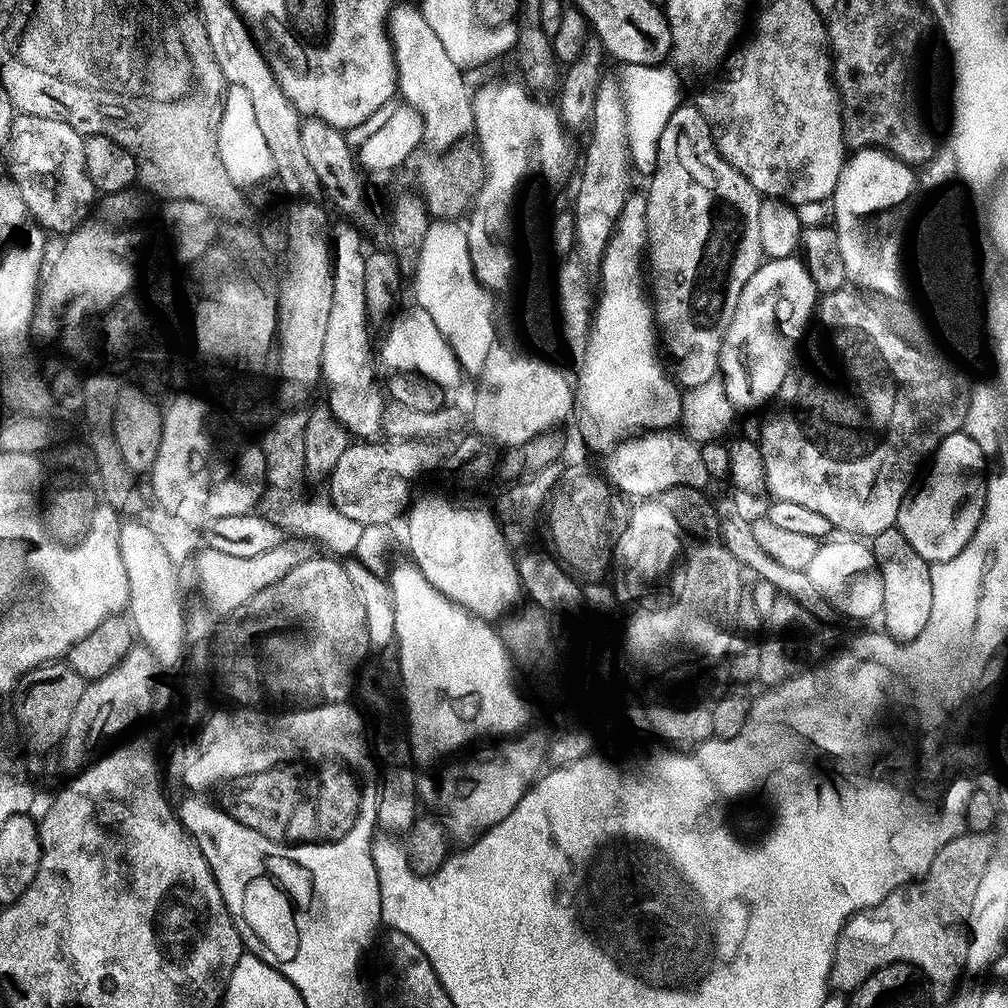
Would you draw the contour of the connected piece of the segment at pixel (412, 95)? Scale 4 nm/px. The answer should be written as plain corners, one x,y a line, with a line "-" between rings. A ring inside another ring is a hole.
397,3
396,7
388,13
388,36
392,39
392,53
396,59
396,82
399,95
404,95
403,103
409,108
416,108
424,123
424,144
437,153
447,153
455,149
465,139
464,136
473,131
472,98
473,93
468,92
468,84
464,81
465,73
458,66
454,66
442,47
442,41
430,30
426,18
422,18
419,7
413,3

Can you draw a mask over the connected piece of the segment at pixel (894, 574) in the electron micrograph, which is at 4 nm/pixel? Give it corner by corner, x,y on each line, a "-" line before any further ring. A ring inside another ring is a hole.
887,528
882,534
871,537
870,547
882,578
882,606
884,616
883,631
895,640
913,640
922,634
926,621
930,619
930,606
933,605
933,591
930,586
930,565
927,560
906,542
899,528

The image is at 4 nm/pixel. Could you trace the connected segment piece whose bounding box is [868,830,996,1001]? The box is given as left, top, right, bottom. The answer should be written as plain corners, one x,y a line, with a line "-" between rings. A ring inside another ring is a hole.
964,830
952,841
946,842
942,850
938,850
923,877
904,884
883,898
880,905
874,906
872,916
868,916
868,968
877,972
888,964
911,964
922,973
923,979
930,985
931,999
933,996
936,1000
947,1001
957,987
956,979
959,978
960,972
965,971
970,902
974,902
974,890
978,890
978,882
986,870
986,862
990,862
995,849
996,842
992,832

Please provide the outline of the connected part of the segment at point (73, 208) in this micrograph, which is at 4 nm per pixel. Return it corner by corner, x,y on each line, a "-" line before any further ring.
20,114
13,122
6,147
6,172
18,184
29,217
49,233
73,232
82,221
88,219
97,203
98,193
94,182
90,182
86,166
85,139
82,133
74,130
74,126
57,116

